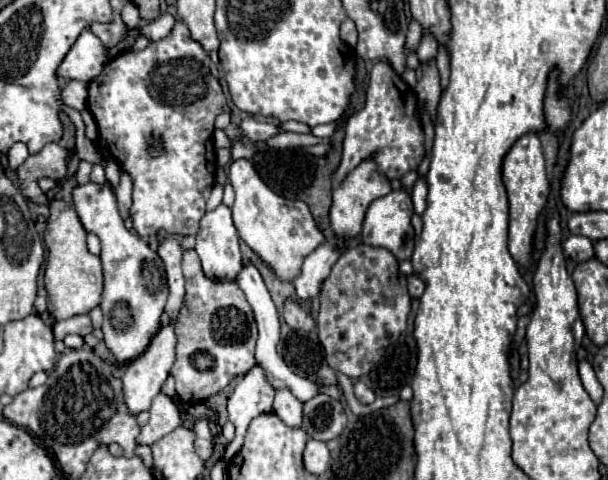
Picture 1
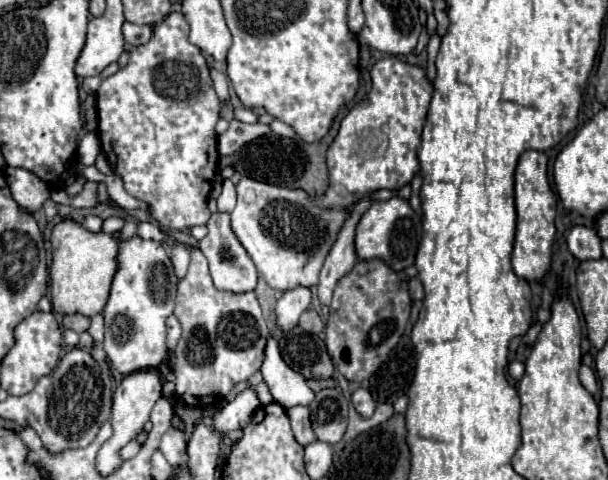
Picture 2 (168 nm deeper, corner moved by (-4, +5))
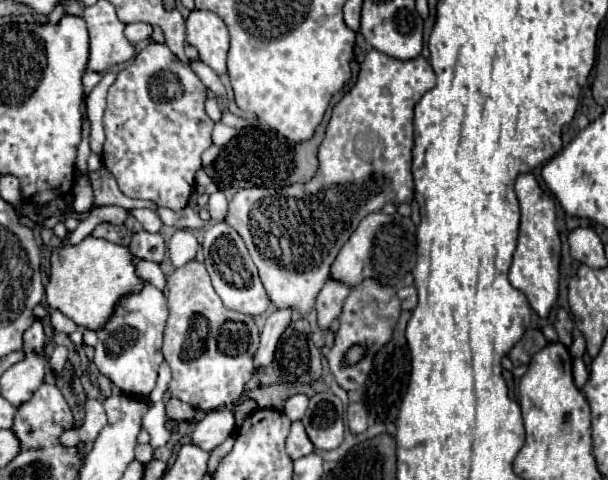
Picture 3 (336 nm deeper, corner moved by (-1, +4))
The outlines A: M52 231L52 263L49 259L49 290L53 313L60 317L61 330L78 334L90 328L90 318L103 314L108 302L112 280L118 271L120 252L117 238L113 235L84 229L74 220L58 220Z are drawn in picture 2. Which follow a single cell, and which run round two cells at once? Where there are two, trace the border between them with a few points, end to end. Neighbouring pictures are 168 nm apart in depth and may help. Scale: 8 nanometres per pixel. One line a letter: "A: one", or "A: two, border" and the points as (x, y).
A: two, border (60, 317), (64, 314), (81, 313), (89, 318)

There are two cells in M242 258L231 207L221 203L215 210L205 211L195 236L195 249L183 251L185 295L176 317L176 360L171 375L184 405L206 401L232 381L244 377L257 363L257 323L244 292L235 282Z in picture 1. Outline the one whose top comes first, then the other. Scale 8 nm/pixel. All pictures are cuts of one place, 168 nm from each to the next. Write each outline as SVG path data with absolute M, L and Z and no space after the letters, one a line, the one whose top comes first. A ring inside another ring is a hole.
M221 203L215 210L205 211L199 222L198 233L195 236L195 251L200 257L206 277L221 282L235 281L242 268L243 256L240 252L239 235L234 227L231 207Z
M193 250L183 251L183 274L185 277L185 295L183 307L176 317L176 360L171 368L171 375L176 382L176 392L184 405L206 401L208 397L221 392L256 364L255 349L259 336L257 323L248 300L235 281L214 281L204 275L200 257Z

